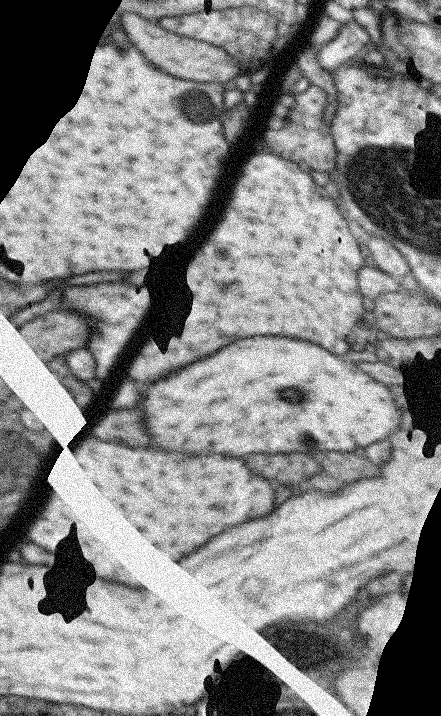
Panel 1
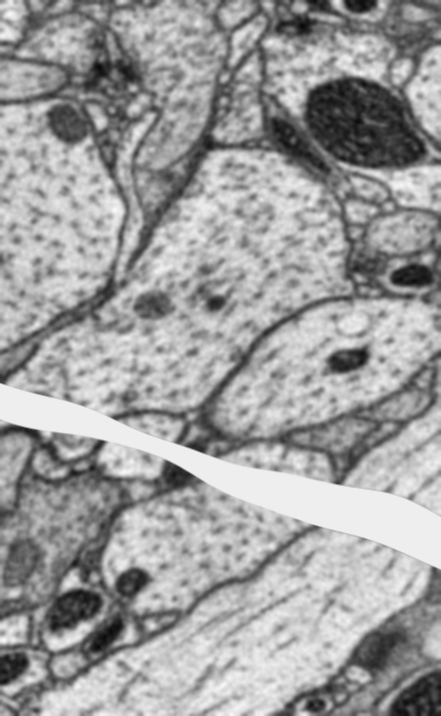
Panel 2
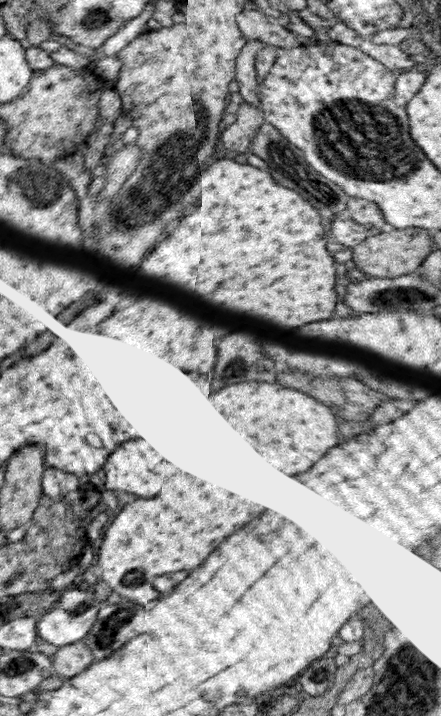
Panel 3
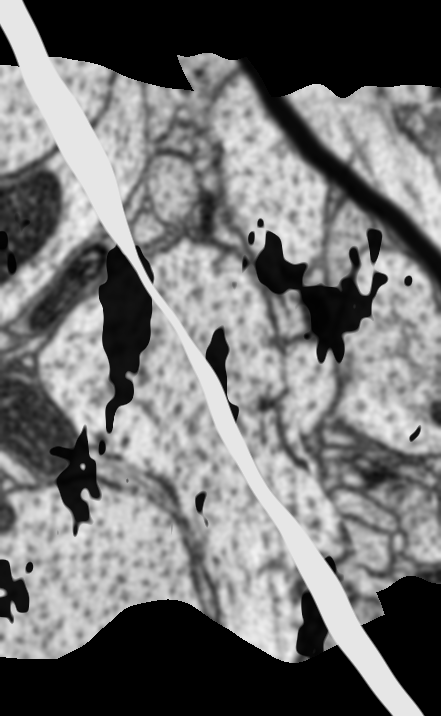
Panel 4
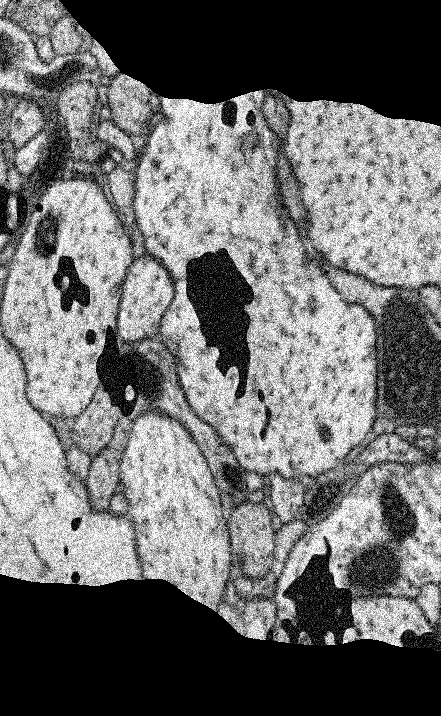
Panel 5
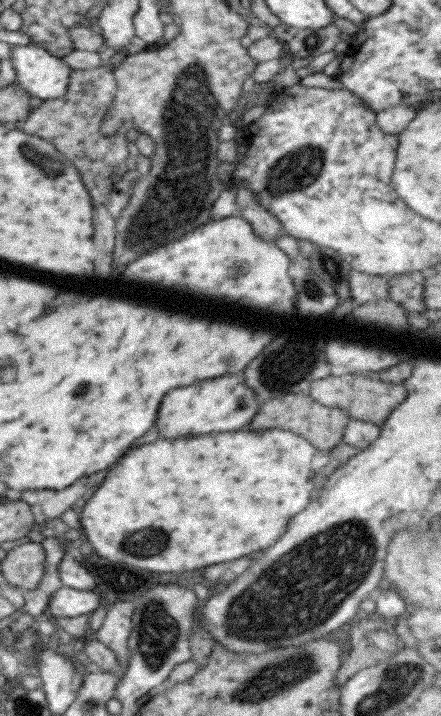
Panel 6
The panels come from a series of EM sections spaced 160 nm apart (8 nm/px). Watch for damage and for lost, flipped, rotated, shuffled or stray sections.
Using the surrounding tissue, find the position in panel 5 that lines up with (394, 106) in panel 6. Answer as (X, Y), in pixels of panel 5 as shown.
(435, 602)

